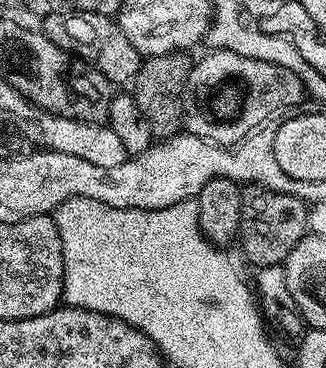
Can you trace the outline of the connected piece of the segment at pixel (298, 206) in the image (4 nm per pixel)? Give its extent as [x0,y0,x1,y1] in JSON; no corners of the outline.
[238,184,308,269]

